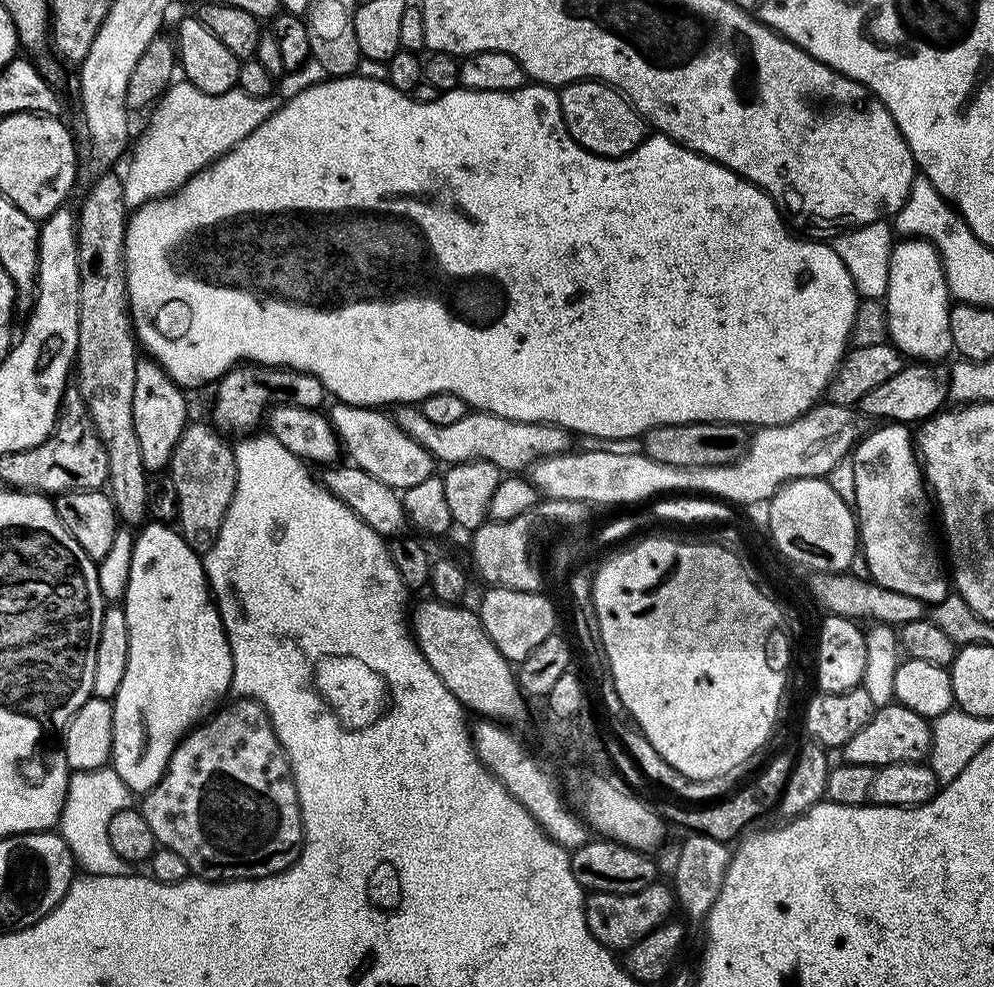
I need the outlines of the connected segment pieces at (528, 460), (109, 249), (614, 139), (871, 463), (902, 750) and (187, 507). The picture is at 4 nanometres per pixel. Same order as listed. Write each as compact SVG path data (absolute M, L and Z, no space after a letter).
M416 404L395 405L390 415L401 430L410 434L414 442L421 444L430 453L433 461L440 463L441 460L444 466L485 460L494 462L501 473L520 474L531 469L543 456L561 456L573 447L574 436L567 428L559 428L556 424L518 422L479 410L469 410L460 421L453 422L450 426L434 426L434 422L428 421L420 413Z
M100 174L78 207L76 237L80 259L80 321L75 371L80 372L80 397L108 455L108 483L116 515L125 525L140 526L149 515L147 486L150 474L142 466L138 437L134 434L134 370L138 342L134 337L124 281L124 232L129 205L124 203L124 182L119 175Z
M577 80L563 85L558 95L567 132L587 152L620 159L628 156L647 139L647 120L633 108L631 101L623 93L604 81Z
M884 422L884 423L881 423L879 426L876 426L873 428L876 428L873 430L873 432L865 431L863 435L861 435L860 439L856 441L856 447L853 448L850 453L850 464L852 460L852 484L854 487L856 487L856 500L854 499L854 516L855 516L855 519L858 521L858 544L859 544L859 547L863 549L863 552L866 556L866 565L869 566L871 583L877 584L878 586L882 586L886 590L898 590L898 594L910 594L910 598L918 598L921 602L925 604L925 606L938 605L950 595L950 580L949 580L949 577L946 575L945 565L944 565L944 568L942 565L940 565L940 556L938 553L936 553L935 546L932 545L932 528L930 525L928 525L928 508L930 512L930 496L929 496L929 493L926 491L926 481L922 471L922 465L918 459L918 449L914 443L913 433L910 431L909 425L907 424L893 424L891 422Z
M891 702L884 707L877 707L870 722L866 722L866 726L862 726L862 730L858 730L858 734L854 734L854 738L844 744L842 760L846 764L874 769L887 764L914 764L927 757L931 745L931 723L922 714L914 714L914 710L906 710L906 706Z
M189 423L184 429L182 438L178 438L178 446L172 455L170 477L173 480L174 490L177 492L177 506L174 511L175 519L180 519L178 531L194 551L209 552L218 538L218 530L222 530L222 522L226 518L226 510L230 510L230 502L234 498L236 489L236 453L233 445L227 444L225 437L211 423Z

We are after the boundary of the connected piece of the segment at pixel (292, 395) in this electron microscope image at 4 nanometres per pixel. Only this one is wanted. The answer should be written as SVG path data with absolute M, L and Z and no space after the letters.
M237 366L220 377L220 389L216 392L216 405L212 408L211 423L221 433L228 434L231 428L237 428L240 434L248 434L261 427L266 416L266 407L278 404L302 406L317 410L325 407L326 393L322 382L309 372L295 372L293 368L269 368L267 366Z

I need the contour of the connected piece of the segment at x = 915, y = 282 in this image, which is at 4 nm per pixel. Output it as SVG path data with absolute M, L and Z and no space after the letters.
M904 238L893 243L886 307L888 340L903 356L916 362L940 362L953 355L948 283L938 250L929 240Z

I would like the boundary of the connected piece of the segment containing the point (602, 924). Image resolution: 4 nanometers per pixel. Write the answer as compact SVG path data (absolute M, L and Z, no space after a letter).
M663 882L646 886L646 890L638 890L638 894L593 892L584 897L586 926L590 926L590 934L594 934L598 942L613 950L629 948L654 931L659 924L665 923L673 915L672 906L674 908L673 889Z

